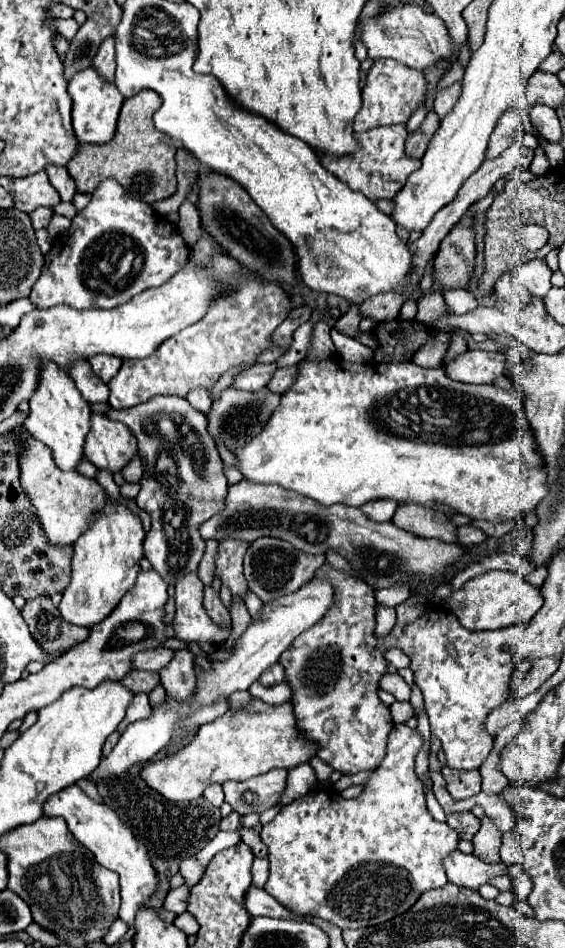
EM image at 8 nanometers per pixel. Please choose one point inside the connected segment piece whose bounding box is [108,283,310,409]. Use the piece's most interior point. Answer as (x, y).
(236, 330)

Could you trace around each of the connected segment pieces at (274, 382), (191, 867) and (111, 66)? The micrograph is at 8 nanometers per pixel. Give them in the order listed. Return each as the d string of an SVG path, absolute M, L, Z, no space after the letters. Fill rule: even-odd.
M296 367L278 369L278 371L270 377L270 381L266 383L266 387L268 387L270 391L274 391L274 393L284 393L284 391L292 385L292 381L294 381L294 373L296 373Z
M190 857L190 859L186 859L186 861L182 863L180 873L182 873L182 877L184 877L184 885L192 887L192 885L198 883L198 879L204 875L204 869L198 865L198 861L196 861L194 857Z
M108 37L100 45L100 51L96 53L96 57L92 59L92 65L98 71L102 71L102 77L106 81L114 81L114 71L116 71L116 51L114 51L114 45L116 45L116 39Z

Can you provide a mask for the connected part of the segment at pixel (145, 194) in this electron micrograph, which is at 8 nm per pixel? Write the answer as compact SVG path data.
M142 89L138 95L124 101L116 135L104 145L78 145L74 159L68 161L68 173L76 181L78 193L92 193L100 181L116 179L126 193L144 203L168 199L176 191L176 147L168 135L152 123L154 111L160 107L160 97L152 89Z

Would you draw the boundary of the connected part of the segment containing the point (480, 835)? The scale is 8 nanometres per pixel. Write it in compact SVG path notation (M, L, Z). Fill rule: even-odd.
M484 815L480 831L472 839L474 849L476 849L474 853L488 863L500 863L500 857L498 857L500 837L502 837L502 831L492 823L492 819L488 815Z

